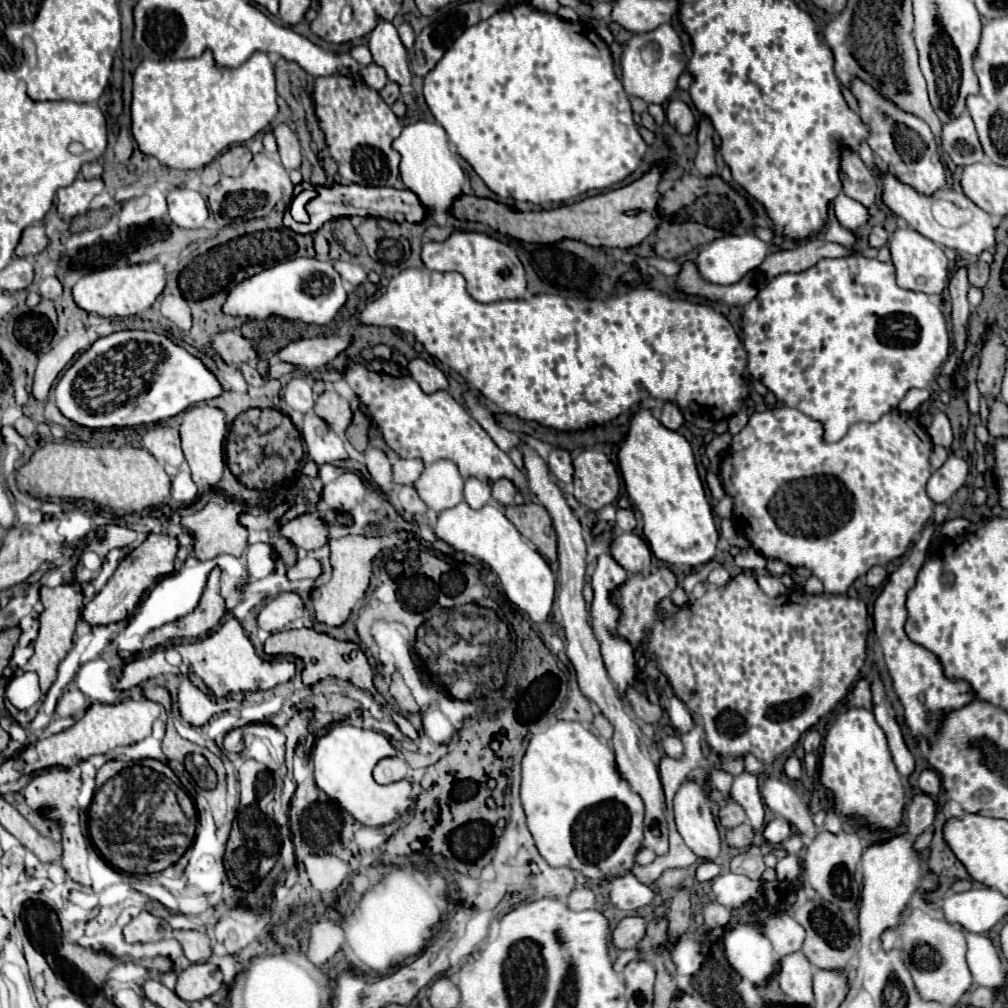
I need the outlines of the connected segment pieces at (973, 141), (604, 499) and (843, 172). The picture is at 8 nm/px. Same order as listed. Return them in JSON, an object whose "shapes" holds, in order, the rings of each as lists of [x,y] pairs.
{"shapes":[[[[963,113],[961,117],[943,125],[941,137],[943,137],[943,149],[949,153],[955,165],[965,167],[985,159],[985,153],[981,149],[981,143],[969,113]]],[[[581,451],[573,457],[573,495],[591,511],[613,503],[619,493],[619,473],[605,453]]],[[[843,149],[843,161],[839,167],[839,179],[843,181],[843,193],[865,207],[871,207],[877,193],[877,181],[869,167],[861,161],[853,149]]]]}

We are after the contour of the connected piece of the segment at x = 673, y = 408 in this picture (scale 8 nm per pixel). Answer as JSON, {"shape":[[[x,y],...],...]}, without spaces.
{"shape":[[[665,401],[663,409],[661,409],[661,423],[665,427],[669,427],[669,429],[679,429],[683,425],[683,413],[681,413],[681,409],[675,403]]]}

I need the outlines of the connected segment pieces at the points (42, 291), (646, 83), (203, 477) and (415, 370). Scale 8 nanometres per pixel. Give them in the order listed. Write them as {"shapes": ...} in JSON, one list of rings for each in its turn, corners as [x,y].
{"shapes":[[[[45,277],[39,283],[39,295],[43,299],[57,299],[61,293],[63,293],[63,287],[61,287],[61,283],[59,283],[57,277]]],[[[661,25],[655,31],[633,35],[623,45],[623,59],[621,59],[623,87],[627,95],[641,97],[645,103],[663,105],[675,91],[677,77],[683,73],[685,67],[687,67],[687,57],[683,53],[681,39],[671,25]]],[[[189,407],[183,413],[183,421],[181,421],[181,447],[183,447],[183,455],[189,463],[193,481],[197,485],[217,485],[223,477],[225,471],[225,437],[229,433],[227,425],[225,425],[225,415],[221,409],[215,407]]],[[[413,359],[409,361],[407,365],[411,377],[421,385],[421,389],[425,393],[433,393],[433,391],[439,391],[439,389],[447,389],[447,379],[445,375],[441,373],[439,367],[423,361],[423,359]]]]}

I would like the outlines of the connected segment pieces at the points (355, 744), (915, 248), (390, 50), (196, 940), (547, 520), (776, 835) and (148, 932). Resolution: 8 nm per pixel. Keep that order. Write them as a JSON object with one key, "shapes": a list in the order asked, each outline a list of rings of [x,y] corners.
{"shapes":[[[[344,722],[335,723],[327,729],[315,743],[311,759],[315,763],[315,783],[321,791],[325,791],[333,801],[341,805],[347,813],[353,815],[363,825],[381,827],[399,819],[411,805],[411,781],[401,779],[399,783],[379,785],[375,783],[371,771],[383,757],[397,755],[397,749],[391,741],[369,729],[345,725]]],[[[897,229],[889,241],[893,265],[897,269],[897,285],[927,295],[941,295],[947,285],[947,257],[939,245],[913,229]]],[[[377,21],[377,27],[369,33],[367,47],[373,55],[373,61],[381,65],[387,73],[387,77],[401,87],[401,97],[407,103],[409,111],[413,111],[415,119],[421,119],[421,113],[415,105],[415,93],[413,93],[413,73],[409,71],[407,63],[407,51],[399,39],[397,29],[391,21]]],[[[169,929],[167,935],[179,939],[179,943],[185,949],[185,955],[189,961],[193,963],[203,963],[211,957],[211,945],[209,945],[209,937],[201,931],[173,931]]],[[[523,503],[507,505],[505,517],[525,535],[547,561],[557,561],[557,537],[551,525],[551,517],[543,505]]],[[[773,819],[767,823],[765,831],[763,831],[763,837],[769,845],[777,845],[781,843],[783,839],[787,839],[791,835],[791,825],[785,821],[785,819]]],[[[143,913],[143,915],[139,915],[137,919],[133,919],[133,923],[129,923],[127,927],[125,927],[125,939],[129,941],[129,943],[139,943],[139,941],[153,941],[153,939],[157,939],[161,933],[159,933],[159,919],[157,917],[153,917],[155,921],[151,923],[149,921],[151,919],[151,915],[149,913]]]]}

